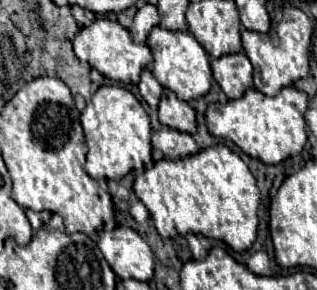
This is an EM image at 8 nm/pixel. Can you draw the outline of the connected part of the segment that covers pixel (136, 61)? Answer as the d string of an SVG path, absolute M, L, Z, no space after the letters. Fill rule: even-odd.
M95 19L91 25L83 27L75 35L73 49L81 61L89 63L107 79L121 81L121 83L139 83L141 69L153 61L151 49L147 45L133 43L131 33L125 27L121 27L117 21L109 21L109 19Z

